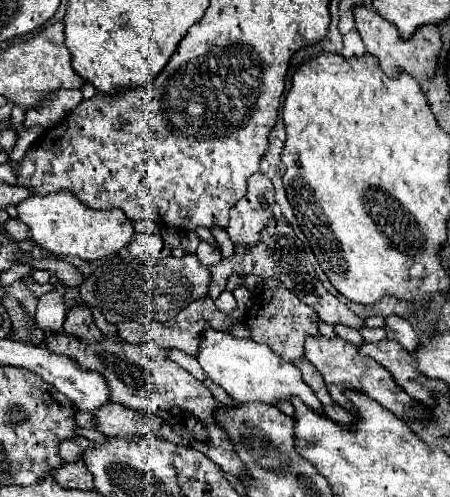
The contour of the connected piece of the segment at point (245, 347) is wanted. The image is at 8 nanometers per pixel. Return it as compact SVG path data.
M204 330L200 336L200 346L196 352L196 360L200 362L202 370L208 374L212 382L222 386L236 404L242 402L264 402L276 404L278 400L290 400L298 396L306 406L320 412L322 406L314 392L304 384L296 366L270 350L266 344L258 344L252 338L238 338L230 332L220 330Z

